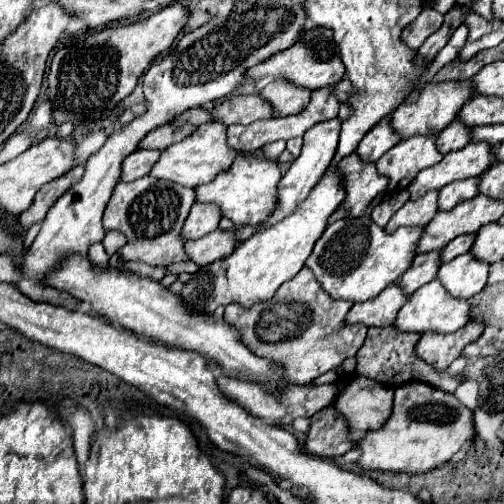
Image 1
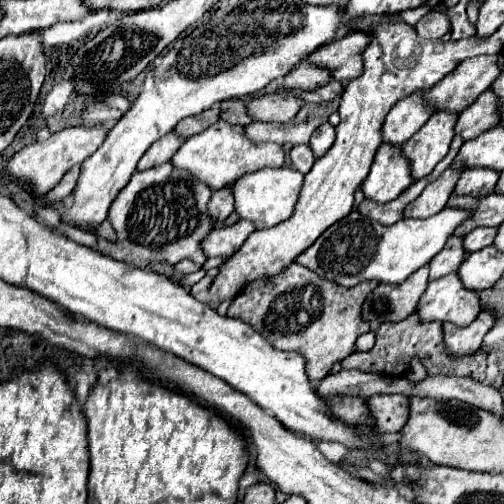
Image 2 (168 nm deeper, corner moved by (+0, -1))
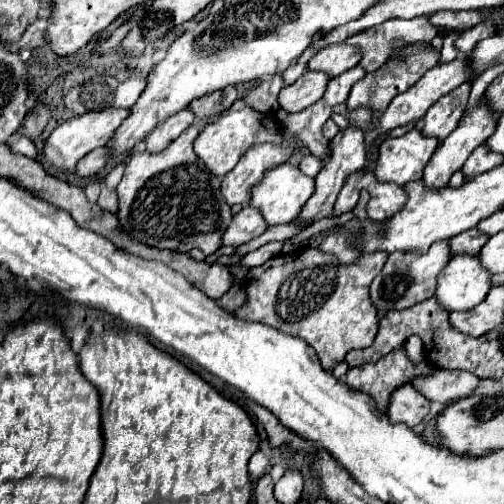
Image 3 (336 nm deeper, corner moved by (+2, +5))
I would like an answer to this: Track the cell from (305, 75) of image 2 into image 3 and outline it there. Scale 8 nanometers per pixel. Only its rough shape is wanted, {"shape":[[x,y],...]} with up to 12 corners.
{"shape":[[326,46],[310,60],[310,70],[338,76],[358,64],[358,50]]}

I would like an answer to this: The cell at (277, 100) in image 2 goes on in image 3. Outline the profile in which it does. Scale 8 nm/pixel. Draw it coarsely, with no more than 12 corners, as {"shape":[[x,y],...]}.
{"shape":[[306,70],[280,90],[280,106],[300,112],[318,102],[330,76]]}

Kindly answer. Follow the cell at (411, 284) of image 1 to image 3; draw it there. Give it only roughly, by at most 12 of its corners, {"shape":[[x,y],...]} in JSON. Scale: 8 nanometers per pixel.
{"shape":[[476,228],[450,240],[452,256],[478,254],[490,236]]}

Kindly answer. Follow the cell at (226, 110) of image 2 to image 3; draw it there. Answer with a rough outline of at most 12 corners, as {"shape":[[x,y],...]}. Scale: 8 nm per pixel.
{"shape":[[282,76],[266,78],[244,96],[252,108],[270,112],[282,88]]}

